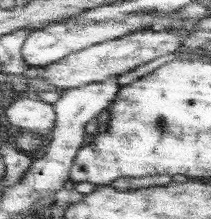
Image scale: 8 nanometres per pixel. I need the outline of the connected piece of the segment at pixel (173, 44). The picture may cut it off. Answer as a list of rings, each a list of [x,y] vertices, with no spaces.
[[[140,30],[70,54],[58,63],[44,67],[44,72],[40,76],[46,83],[65,91],[75,87],[82,87],[89,83],[98,83],[110,78],[117,78],[123,73],[154,61],[156,57],[173,54],[174,51],[178,53],[180,47],[182,47],[182,37],[178,35],[178,31],[160,31],[160,33],[156,33],[156,31]]]

